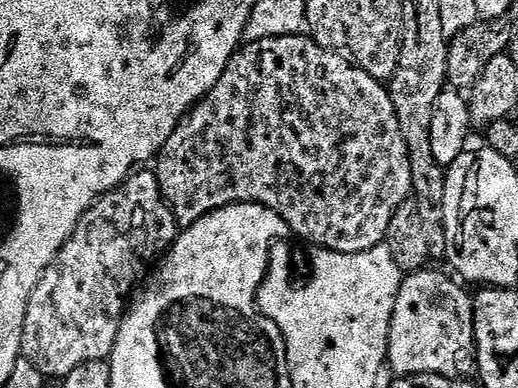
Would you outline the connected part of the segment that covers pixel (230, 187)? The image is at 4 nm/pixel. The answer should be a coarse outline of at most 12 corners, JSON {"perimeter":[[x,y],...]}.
{"perimeter":[[226,63],[155,157],[188,226],[262,204],[317,248],[385,244],[413,195],[401,140],[265,140]]}

